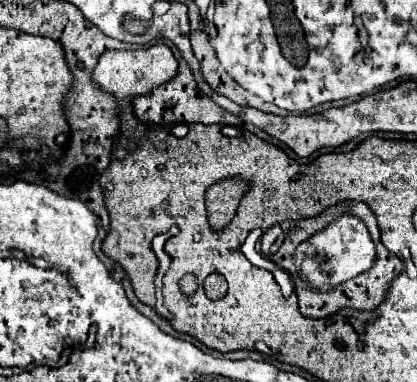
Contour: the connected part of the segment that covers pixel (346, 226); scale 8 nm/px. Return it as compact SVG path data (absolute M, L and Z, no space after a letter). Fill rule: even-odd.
M342 215L338 221L330 223L326 229L322 229L320 233L316 233L312 239L304 241L302 245L298 245L296 253L294 253L294 263L300 267L300 263L306 259L304 253L310 253L310 247L316 247L316 249L322 249L326 259L322 263L324 267L324 275L330 283L330 287L336 287L356 275L360 275L362 271L370 269L376 261L376 251L374 251L374 243L370 239L370 233L366 229L366 225L358 219L358 217L352 217L352 215ZM336 271L344 271L344 273L336 273Z

